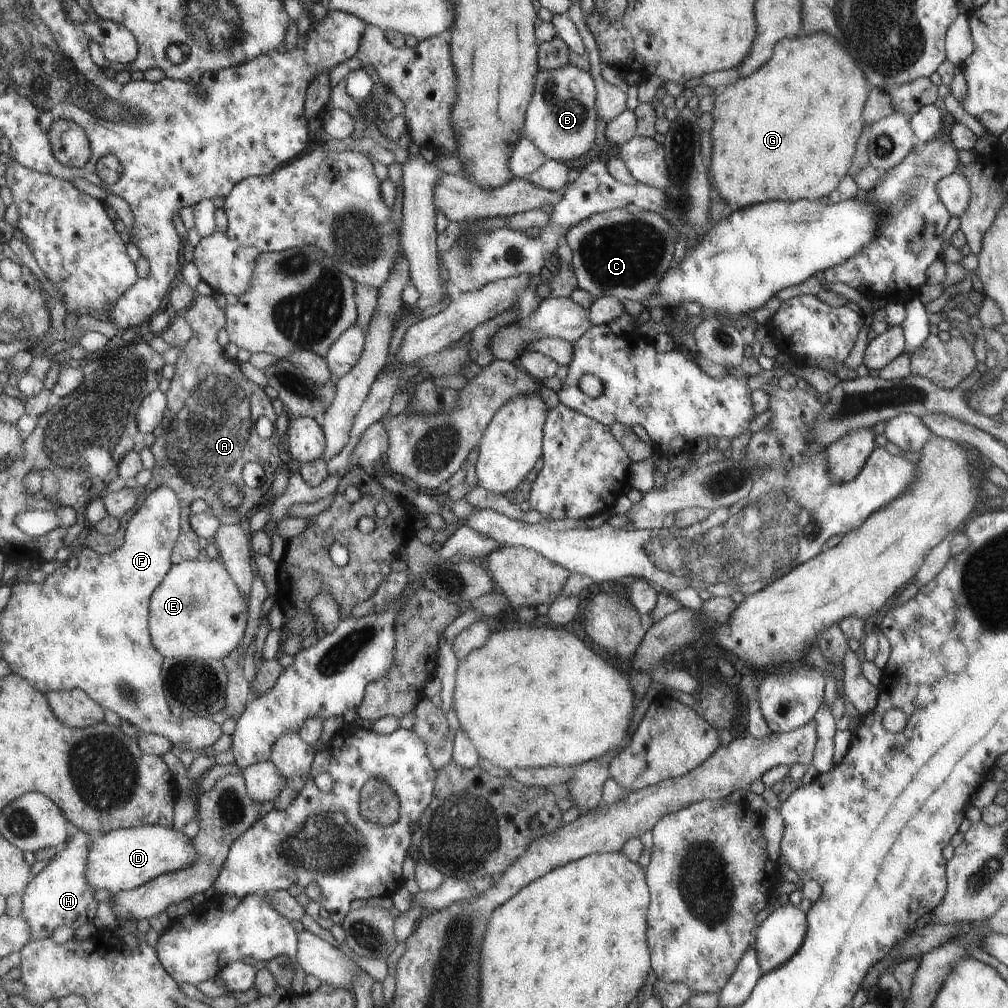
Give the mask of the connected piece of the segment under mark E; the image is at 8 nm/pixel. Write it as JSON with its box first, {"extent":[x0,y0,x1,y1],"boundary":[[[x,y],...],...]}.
{"extent":[150,556,248,661],"boundary":[[[202,556],[196,560],[183,560],[179,563],[174,563],[170,567],[170,572],[166,573],[166,576],[163,578],[162,584],[156,588],[155,592],[151,594],[150,602],[150,631],[151,638],[154,640],[154,645],[156,650],[159,650],[161,655],[166,657],[196,657],[204,661],[211,661],[212,659],[221,660],[224,658],[231,650],[234,650],[236,646],[241,644],[241,638],[245,633],[245,628],[247,627],[248,620],[248,608],[247,600],[240,592],[239,586],[235,583],[235,579],[231,578],[231,573],[227,570],[227,567],[220,564],[220,558],[210,559],[206,556]]]}

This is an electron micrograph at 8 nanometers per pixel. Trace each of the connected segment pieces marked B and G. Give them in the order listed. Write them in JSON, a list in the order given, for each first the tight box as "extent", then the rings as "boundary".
[{"extent":[525,64,598,162],"boundary":[[[570,64],[559,69],[542,70],[535,78],[535,94],[526,112],[525,136],[547,159],[568,162],[596,146],[598,111],[592,75]]]},{"extent":[707,31,871,208],"boundary":[[[820,31],[778,42],[767,63],[756,69],[756,72],[750,76],[740,77],[736,82],[726,85],[716,94],[715,106],[711,112],[713,127],[710,130],[713,151],[707,164],[710,174],[720,190],[720,196],[730,204],[736,202],[736,206],[740,206],[740,208],[764,201],[795,201],[798,199],[815,201],[823,196],[828,196],[832,190],[838,188],[840,181],[847,176],[857,152],[859,138],[867,130],[863,110],[866,108],[867,101],[870,100],[870,92],[871,87],[867,81],[867,75],[862,72],[859,64],[854,62],[854,58],[846,52],[846,48],[840,44],[836,35],[833,37],[826,31]]]}]

